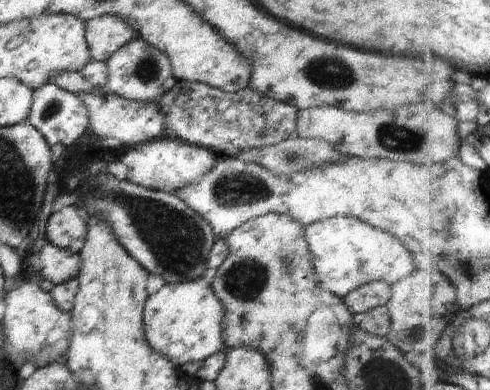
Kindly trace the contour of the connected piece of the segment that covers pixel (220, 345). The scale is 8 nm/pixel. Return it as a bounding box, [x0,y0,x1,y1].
[142,277,226,369]

